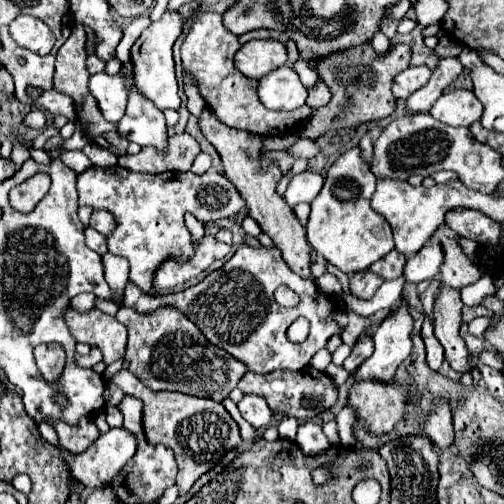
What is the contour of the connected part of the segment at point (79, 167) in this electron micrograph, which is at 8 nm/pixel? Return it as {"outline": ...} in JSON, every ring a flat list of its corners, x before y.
{"outline":[[65,151,60,154,60,158,66,166,73,169,77,174,92,166,92,163,82,151]]}

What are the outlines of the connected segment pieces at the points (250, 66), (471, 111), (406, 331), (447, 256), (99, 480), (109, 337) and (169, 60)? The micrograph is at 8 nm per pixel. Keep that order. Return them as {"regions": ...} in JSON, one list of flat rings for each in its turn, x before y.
{"regions":[[[250,40,234,56,236,68,246,76,260,80,286,62,286,48,278,40]],[[448,90,434,102,430,114,448,126,470,126,482,116,482,102,470,90]],[[400,298,398,304,392,308,390,316,384,318,376,328,376,332,372,334,374,354,366,362,362,362,362,366,356,370,356,380,392,380,398,364,412,352,412,338,410,338,412,328,414,328,414,318,410,316,408,302]],[[442,226,442,228,438,228,436,236,440,238,440,242,444,246,444,264,440,268,442,284,446,288,454,288,454,290,474,284,482,276,482,272,456,244,458,234,454,234,448,226]],[[46,422,38,423,38,431,41,432,41,436,44,440,60,449,62,460,66,460,72,478,80,480,84,486,88,486,88,488,92,488,92,490,98,490,98,488,108,486,108,484,120,474,120,470,126,466,126,462,130,460,130,456,136,452,134,434,132,434,132,432,126,432,124,428,120,428,120,430,110,430,110,432,106,432,106,434,100,434,100,438,98,438,84,454,72,454,72,452,64,450,64,448,59,445,57,434,50,424]],[[70,306,64,320,74,340,98,346,102,350,106,364,112,364,116,358,122,356,122,352,118,350,122,350,126,342,126,326,120,324,114,316,104,314,96,308,90,312,78,312]],[[168,10,158,22,152,22,142,36,136,40,136,44,130,50,130,60,134,64,134,76,136,76,136,88,144,92,144,96,154,102,156,108,166,110,178,110,180,96,178,96,178,84,174,74,174,58,172,58,172,46,182,34,186,18,178,10]]]}

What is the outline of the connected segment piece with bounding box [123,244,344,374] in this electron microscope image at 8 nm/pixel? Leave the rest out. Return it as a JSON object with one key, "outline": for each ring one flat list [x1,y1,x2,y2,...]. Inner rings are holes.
{"outline":[[242,244,236,254,224,264,222,272,212,272,200,284,176,294,145,294,128,280,123,305,134,308,138,314,150,314,158,306,178,308,200,328,200,332,212,344,224,348,228,354,244,362,250,372,256,374,268,374,278,368,306,368,312,356,326,346,328,338,332,338,334,334,342,334,344,330,334,320,334,314,340,310,338,304,334,300,328,300,328,296,322,294,312,280,294,276,294,272,282,260,278,248,266,246,254,248],[282,284,286,284,300,296,300,304,296,308,282,308,276,304,274,290],[298,316,304,316,310,322,310,334,302,344,294,344,286,338,288,326]]}

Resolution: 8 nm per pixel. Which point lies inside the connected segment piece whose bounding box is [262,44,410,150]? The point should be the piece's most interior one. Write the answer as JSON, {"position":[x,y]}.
{"position":[355,74]}

